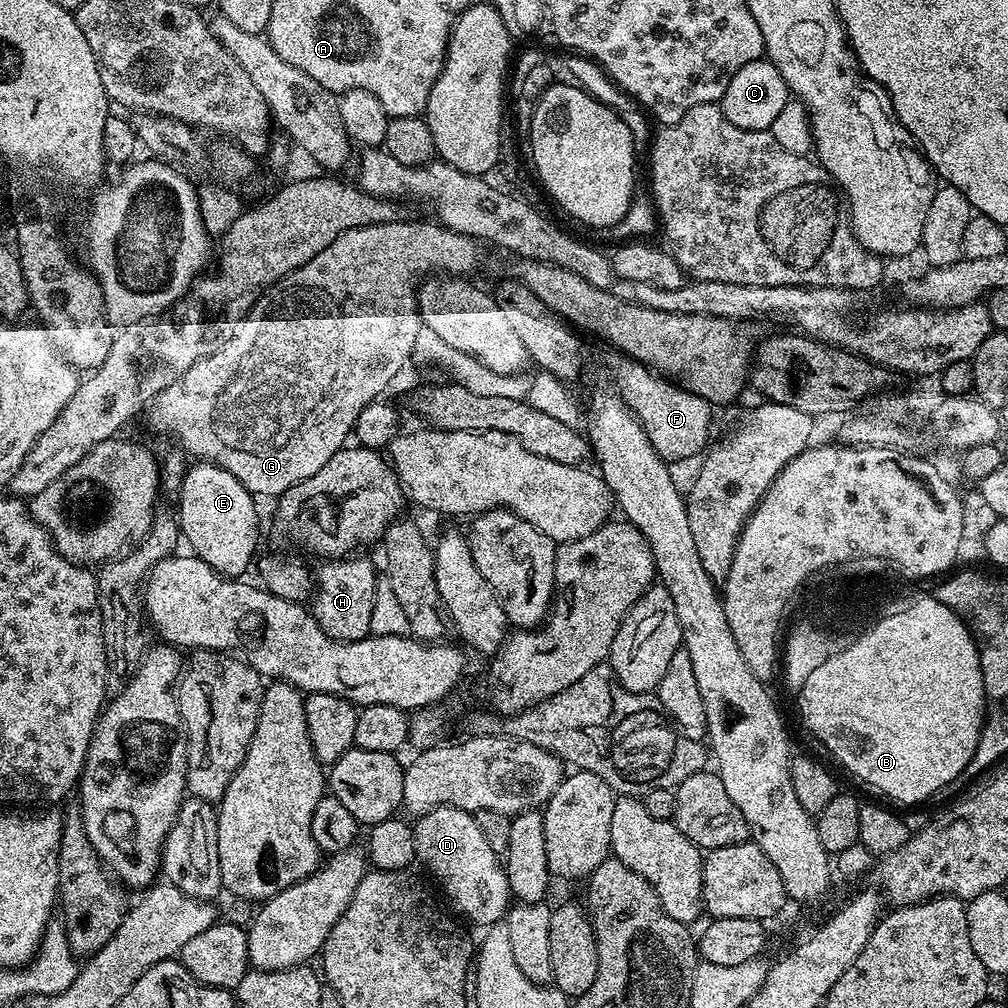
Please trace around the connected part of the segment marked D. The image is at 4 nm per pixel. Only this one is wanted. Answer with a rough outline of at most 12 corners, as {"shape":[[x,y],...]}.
{"shape":[[473,813],[415,821],[416,859],[468,920],[510,907],[508,873]]}

